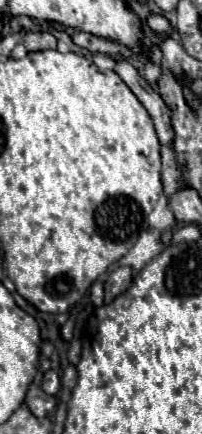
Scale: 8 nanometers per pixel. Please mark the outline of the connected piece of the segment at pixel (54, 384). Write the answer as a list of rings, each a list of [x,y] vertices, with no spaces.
[[[50,370],[44,374],[41,387],[46,394],[56,395],[60,389],[60,385],[60,376],[56,371]]]

